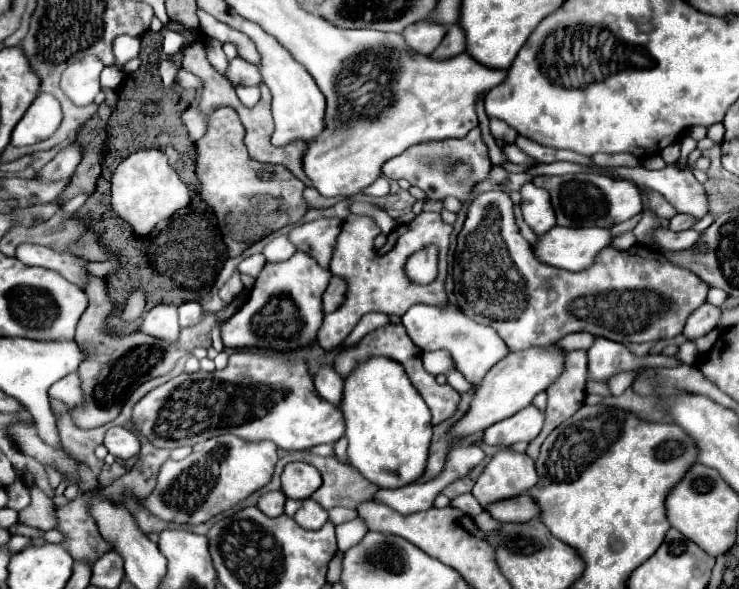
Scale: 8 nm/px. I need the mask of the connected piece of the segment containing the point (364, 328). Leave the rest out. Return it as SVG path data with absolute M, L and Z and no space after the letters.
M368 312L368 314L364 314L362 320L356 324L356 328L350 332L350 336L344 340L342 348L344 348L344 346L350 346L352 342L356 344L364 334L368 334L368 332L372 332L372 330L376 330L376 328L388 324L388 322L390 322L388 316L382 314L382 312Z

